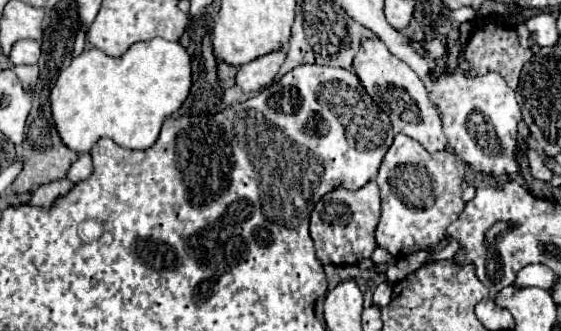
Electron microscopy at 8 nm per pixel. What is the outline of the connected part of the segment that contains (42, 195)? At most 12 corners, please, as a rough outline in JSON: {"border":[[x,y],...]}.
{"border":[[69,179],[39,185],[31,193],[31,205],[51,207],[71,189]]}

